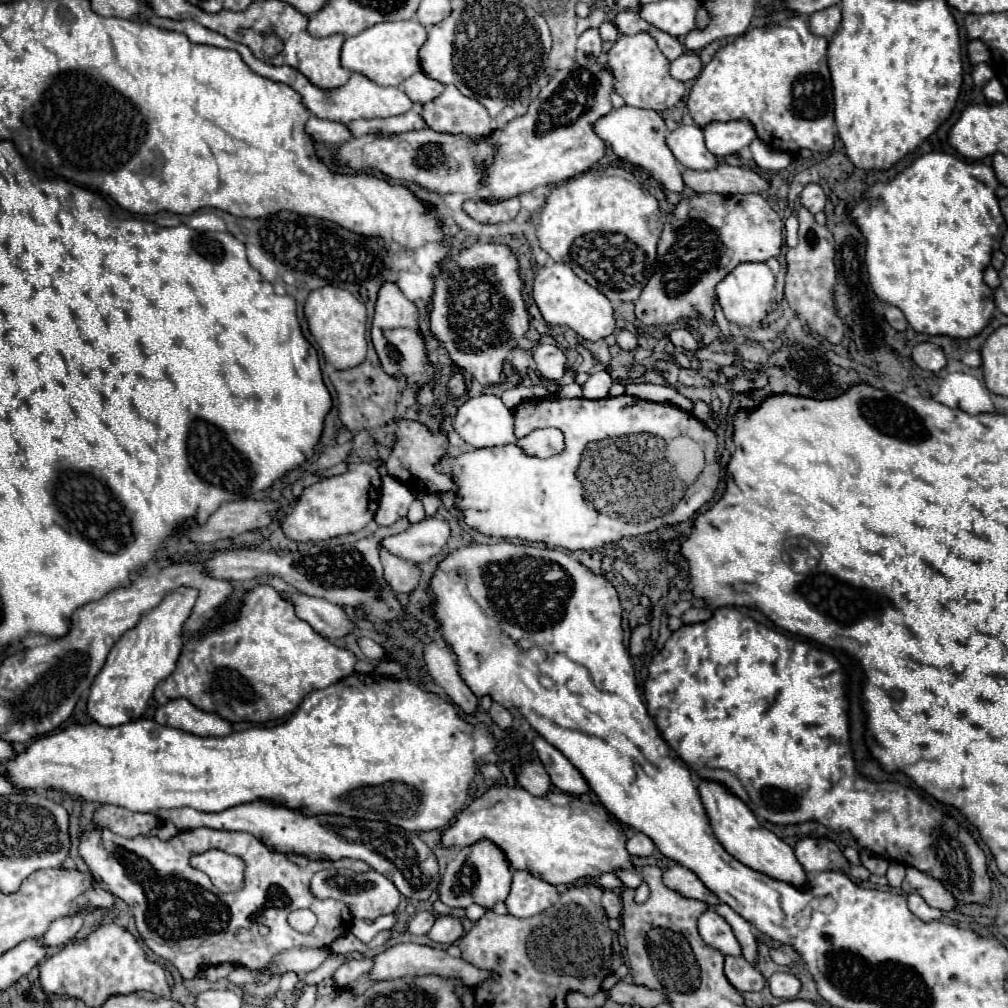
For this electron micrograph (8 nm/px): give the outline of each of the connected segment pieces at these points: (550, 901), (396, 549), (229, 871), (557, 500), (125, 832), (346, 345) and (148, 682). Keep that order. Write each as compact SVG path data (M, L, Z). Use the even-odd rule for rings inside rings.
M514 872L512 890L508 898L504 900L508 912L516 918L530 918L538 912L554 906L560 900L560 890L544 880L538 880L536 876L530 876L530 872Z
M426 518L424 522L412 524L408 530L388 536L382 546L392 554L410 562L428 562L434 558L450 538L450 526L442 518Z
M210 850L206 854L192 856L192 866L206 872L220 892L234 892L242 888L244 862L238 856L230 856L220 850Z
M554 394L554 396L550 396L550 398L544 398L544 400L530 400L530 402L524 402L524 404L520 404L520 406L518 406L518 408L516 408L516 410L514 410L514 430L516 430L516 438L522 438L522 436L528 436L528 434L530 434L530 432L532 432L532 430L536 430L536 428L548 428L548 426L554 426L554 428L560 428L560 430L562 430L562 432L564 432L564 438L566 438L566 450L564 450L564 452L562 452L562 454L558 454L558 456L550 456L550 458L536 458L536 456L528 456L528 454L524 454L524 452L522 452L522 448L520 448L520 446L516 446L516 444L508 444L508 446L502 446L502 448L474 448L474 450L468 450L468 452L464 452L464 454L460 454L460 456L458 456L458 458L454 458L454 456L446 456L446 458L444 458L444 460L442 460L442 462L440 462L440 464L438 464L438 470L442 470L442 472L446 472L446 474L450 474L450 476L452 476L452 478L454 478L454 480L456 480L456 482L458 482L458 506L460 506L460 508L462 508L462 512L464 512L464 518L466 518L466 524L468 524L468 526L472 526L472 528L476 528L476 530L478 530L478 532L482 532L482 534L490 534L490 536L493 536L493 537L496 537L496 538L520 538L520 540L528 540L528 542L542 542L542 544L546 544L546 546L550 546L550 548L566 548L566 550L570 550L570 552L574 552L574 550L594 550L594 548L602 548L602 546L608 546L608 544L614 544L614 542L618 542L618 540L620 540L620 538L636 538L636 536L642 536L642 534L650 534L650 532L654 532L654 530L660 530L660 528L664 528L664 526L672 526L672 524L680 524L680 522L686 522L686 520L690 520L690 518L692 518L692 516L694 516L694 514L696 514L696 512L698 512L698 510L700 510L700 508L702 508L702 506L706 506L706 502L710 502L710 500L712 500L712 496L714 496L714 492L716 492L716 488L718 488L718 482L720 482L720 466L718 466L718 462L716 462L716 450L718 450L718 440L716 440L716 436L714 436L714 432L712 432L712 430L710 430L710 428L708 428L708 426L706 426L706 424L704 424L704 434L702 434L702 422L700 422L700 420L698 420L698 418L694 418L694 414L690 414L690 412L684 412L684 410L680 410L680 408L676 408L676 406L670 406L670 404L658 404L658 402L646 402L646 400L636 400L636 398L628 398L628 396L618 396L618 398L602 398L602 400L588 400L588 398L572 398L572 400L560 400L560 398L558 398L558 396L556 396L556 394ZM676 436L694 436L694 442L698 442L698 444L700 444L700 446L702 446L702 450L704 450L704 456L706 456L706 462L704 462L704 470L700 470L700 472L702 472L702 474L700 474L700 472L694 472L694 474L692 474L692 472L690 472L690 476L680 476L680 474L678 474L678 476L672 476L672 474L670 474L670 458L668 458L668 456L670 456L670 452L668 452L668 448L670 448L670 442L672 442L672 438L676 438ZM590 442L592 442L592 460L590 460L590 462L588 462L588 460L586 460L586 472L584 472L584 470L582 470L582 452L586 452L586 450L588 450L588 446L590 446Z
M102 804L94 814L92 822L96 830L110 830L122 838L134 838L134 836L148 836L154 828L158 828L160 818L152 812L130 812L128 808L114 806L114 804Z
M324 286L314 290L306 304L304 304L304 316L308 320L310 334L324 350L326 360L336 370L346 370L352 366L358 366L366 358L366 306L354 298L352 292L346 292L338 286Z
M178 588L176 592L170 592L160 606L146 612L138 626L128 630L114 644L104 668L90 686L88 714L96 724L112 728L142 718L156 684L174 672L182 650L182 626L194 608L196 596L198 590L194 588Z

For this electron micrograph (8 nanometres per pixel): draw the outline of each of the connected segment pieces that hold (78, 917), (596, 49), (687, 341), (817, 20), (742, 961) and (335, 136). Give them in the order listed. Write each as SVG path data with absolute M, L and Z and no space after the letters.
M76 912L76 914L70 914L70 916L62 916L58 920L54 920L50 924L50 928L46 930L42 942L48 944L48 946L66 946L68 942L72 942L80 930L84 922L84 914L82 912Z
M586 30L580 38L578 38L578 52L584 56L594 56L598 58L602 52L602 40L598 30Z
M676 328L676 330L670 334L670 342L672 342L676 348L680 348L682 352L688 352L688 350L696 352L696 350L700 348L700 344L696 342L696 338L694 338L686 328Z
M840 6L824 8L820 12L810 14L810 32L816 34L816 36L822 36L826 40L830 40L834 36L834 32L838 30L840 20L842 20Z
M726 956L724 972L730 984L740 992L760 992L766 986L766 978L762 976L762 972L744 956Z
M310 116L308 122L304 124L304 130L314 142L328 142L328 144L342 144L350 140L350 132L344 124L322 120L316 116Z

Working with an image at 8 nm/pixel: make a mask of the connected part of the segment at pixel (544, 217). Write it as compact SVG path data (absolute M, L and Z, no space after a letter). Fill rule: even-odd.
M610 168L602 172L584 172L558 184L548 196L544 210L540 212L536 236L540 248L552 260L568 264L574 274L578 274L590 286L598 288L610 302L634 302L652 276L652 265L656 263L656 242L660 232L662 214L658 208L658 200L650 192L646 192L634 178Z

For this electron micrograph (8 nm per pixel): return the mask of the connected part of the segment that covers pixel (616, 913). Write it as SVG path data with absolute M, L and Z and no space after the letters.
M606 890L602 894L602 906L604 906L604 910L606 910L606 914L610 918L620 918L620 914L622 914L622 902L620 902L620 898L612 890Z

